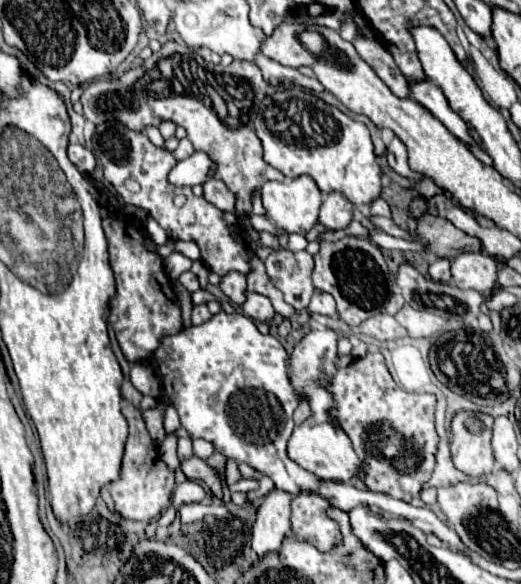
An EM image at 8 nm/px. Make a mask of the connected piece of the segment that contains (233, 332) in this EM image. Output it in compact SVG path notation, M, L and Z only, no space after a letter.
M222 310L200 326L188 326L178 334L162 338L160 350L164 352L164 360L158 360L162 398L176 408L182 428L192 440L204 438L212 442L218 452L234 458L236 462L246 462L254 470L270 476L276 488L290 494L314 492L344 512L364 506L384 518L412 522L412 526L420 528L424 534L436 534L452 552L464 554L468 550L468 546L460 542L460 536L432 510L412 506L404 500L396 500L368 488L364 490L316 478L288 458L286 442L292 434L292 414L298 406L288 380L288 354L278 338L272 334L260 334L252 318L240 312L226 314Z

